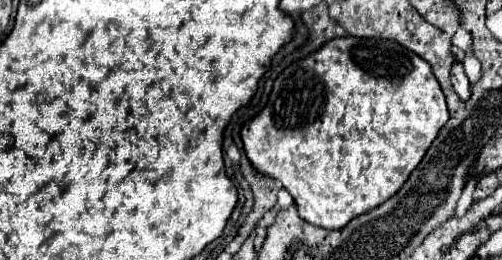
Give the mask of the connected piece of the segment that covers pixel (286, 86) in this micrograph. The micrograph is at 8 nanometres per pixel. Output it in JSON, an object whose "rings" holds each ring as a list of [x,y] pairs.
{"rings":[[[347,36],[347,38],[335,38],[335,40],[327,42],[315,54],[285,68],[273,84],[267,106],[251,122],[247,122],[243,126],[241,138],[243,138],[245,154],[251,160],[251,164],[261,174],[269,174],[269,178],[275,178],[285,186],[285,190],[293,196],[295,206],[297,206],[301,218],[305,218],[305,222],[309,222],[313,226],[321,226],[325,230],[341,230],[353,218],[365,214],[365,210],[373,210],[373,208],[381,206],[381,202],[387,202],[393,194],[397,194],[397,190],[401,190],[401,186],[409,180],[409,174],[417,168],[421,158],[427,154],[429,146],[433,144],[433,140],[437,138],[439,130],[445,126],[447,120],[449,120],[449,112],[445,106],[445,96],[439,88],[437,78],[431,72],[431,66],[423,58],[419,58],[415,52],[411,52],[405,46],[391,42],[391,40],[359,40],[359,38]]]}

